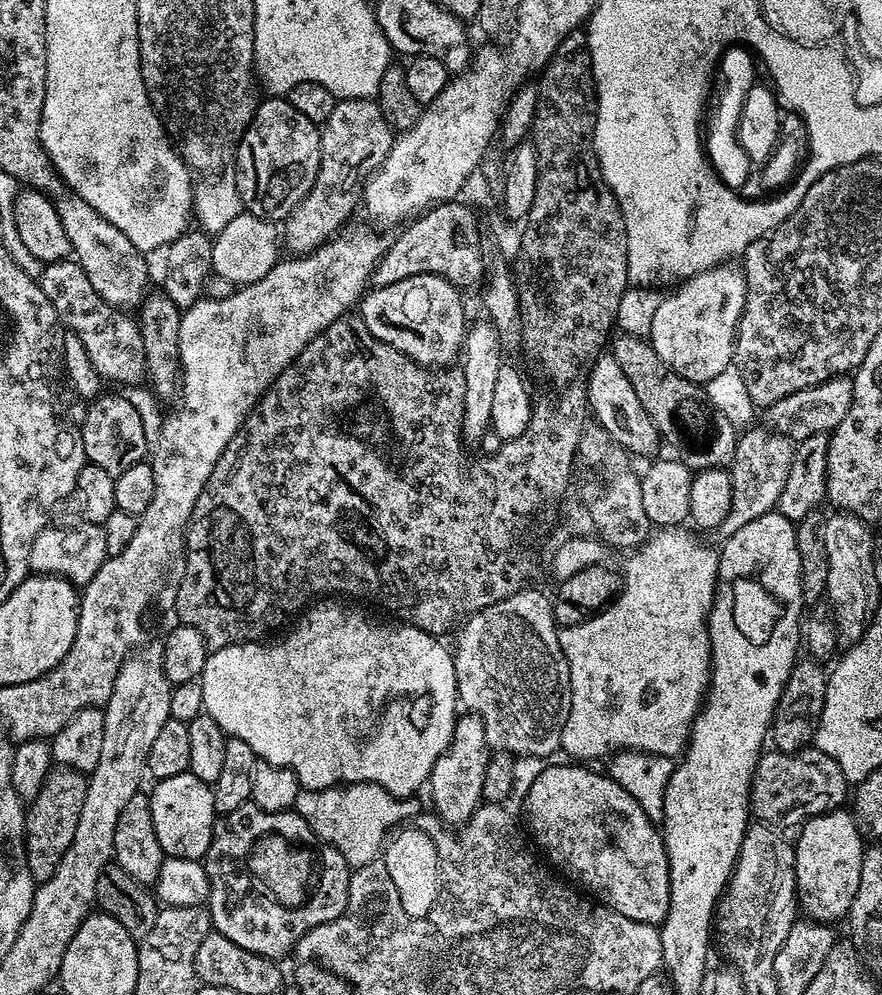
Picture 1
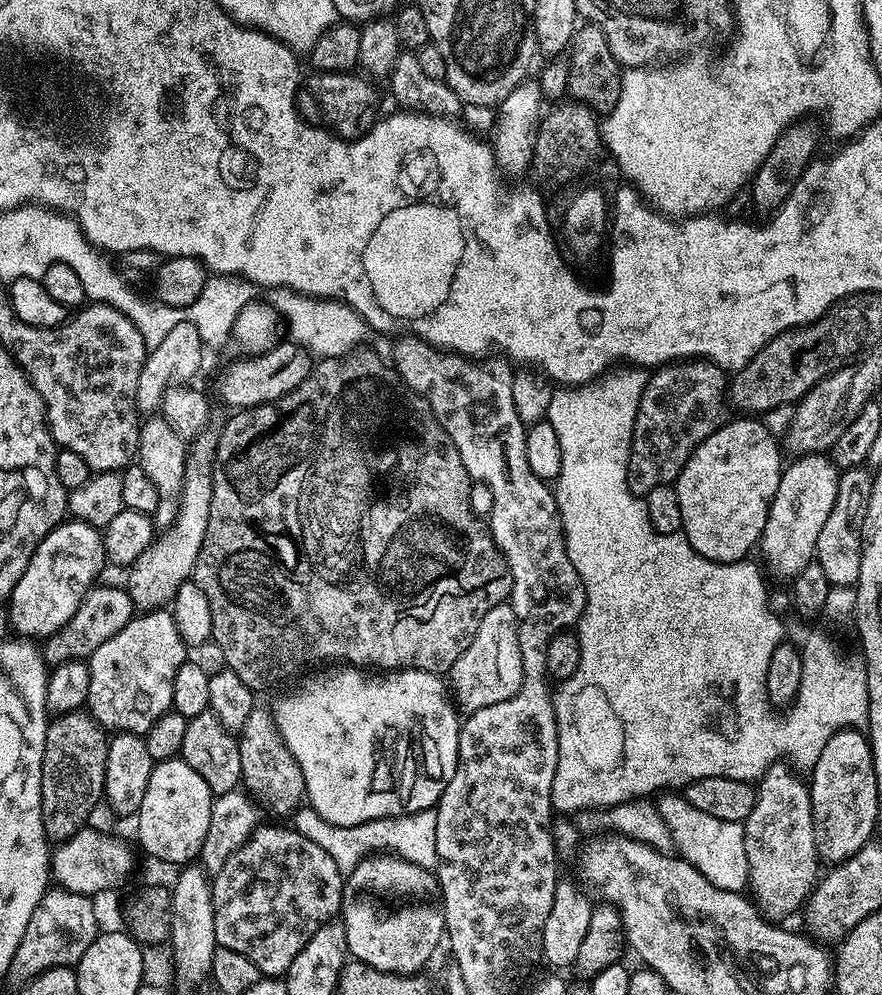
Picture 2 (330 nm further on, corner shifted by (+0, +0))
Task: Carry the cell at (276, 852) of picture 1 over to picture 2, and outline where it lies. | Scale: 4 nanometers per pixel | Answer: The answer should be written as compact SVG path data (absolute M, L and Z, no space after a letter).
M257 827L256 831L249 836L248 841L238 850L234 850L234 854L230 854L230 858L226 858L226 866L222 866L222 870L218 870L211 877L212 905L214 906L214 938L217 945L226 950L238 950L238 954L246 954L246 958L250 958L250 962L254 962L254 966L258 966L261 977L283 977L288 971L290 962L294 962L294 958L304 949L306 942L310 942L310 938L314 938L317 930L323 924L331 924L337 919L340 912L340 903L344 901L345 879L345 873L340 872L338 866L334 866L334 858L330 858L330 854L326 854L326 850L322 850L322 846L314 846L314 842L310 842L310 838L306 838L300 832L296 831L295 827Z

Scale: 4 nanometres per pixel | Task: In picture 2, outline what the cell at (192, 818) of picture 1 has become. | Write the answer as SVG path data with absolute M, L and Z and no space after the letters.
M183 758L153 763L150 783L135 817L140 844L156 860L184 866L195 861L202 850L206 830L210 826L213 794L198 774Z

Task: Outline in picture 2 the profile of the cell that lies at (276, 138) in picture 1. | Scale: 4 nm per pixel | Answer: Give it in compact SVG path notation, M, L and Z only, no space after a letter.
M322 72L312 74L296 90L296 107L303 119L313 126L327 128L342 140L365 136L378 119L376 92L363 75L352 72Z

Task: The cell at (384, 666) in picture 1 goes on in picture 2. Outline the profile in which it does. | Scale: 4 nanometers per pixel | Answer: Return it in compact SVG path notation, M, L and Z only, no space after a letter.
M328 666L325 672L320 672L317 676L312 676L305 682L301 688L293 690L289 696L284 696L276 704L276 710L274 708L274 721L276 728L280 732L280 737L286 742L286 746L290 750L290 754L294 754L294 758L298 762L298 766L302 770L302 778L304 779L304 791L306 793L307 803L318 813L320 817L326 822L330 822L334 826L358 826L362 822L370 822L371 820L384 820L388 816L410 816L413 812L421 812L427 808L435 809L440 802L440 795L446 790L446 786L450 782L450 778L454 778L456 773L456 763L458 762L458 738L460 737L460 725L461 721L456 720L458 717L457 709L454 707L453 701L450 699L449 693L446 691L446 684L444 684L439 675L435 672L419 672L416 668L406 668L403 670L388 670L383 674L377 674L372 670L365 670L360 666Z

